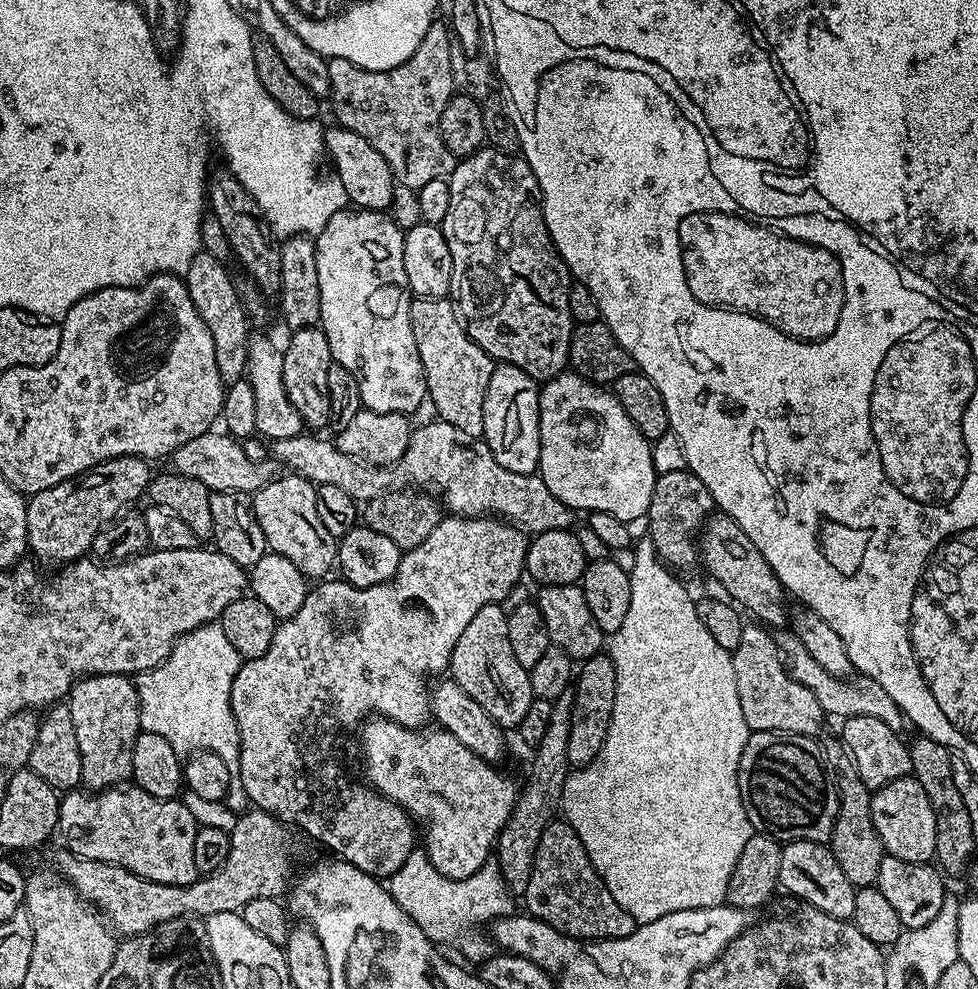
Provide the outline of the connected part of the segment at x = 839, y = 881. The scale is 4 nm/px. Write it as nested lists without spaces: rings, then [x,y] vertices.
[[[790,840],[780,850],[780,879],[783,886],[799,901],[812,904],[818,910],[839,920],[851,921],[857,886],[852,884],[836,861],[831,847],[809,840]]]

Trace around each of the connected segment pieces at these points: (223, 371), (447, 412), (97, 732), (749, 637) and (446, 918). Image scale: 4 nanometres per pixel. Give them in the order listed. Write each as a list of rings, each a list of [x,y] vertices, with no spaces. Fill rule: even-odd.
[[[202,250],[194,258],[194,262],[186,274],[186,283],[188,286],[188,296],[192,299],[192,304],[200,316],[200,320],[206,326],[206,330],[210,332],[210,338],[214,344],[214,358],[218,366],[220,383],[227,386],[245,379],[248,366],[248,337],[250,329],[248,329],[249,313],[246,311],[246,308],[246,313],[244,313],[244,308],[240,305],[240,296],[236,293],[236,288],[232,285],[232,280],[228,277],[228,272],[224,268],[227,267],[221,261],[216,260],[209,252]]]
[[[417,296],[410,306],[410,326],[414,330],[414,342],[418,342],[418,354],[424,367],[424,381],[428,387],[426,396],[436,407],[435,415],[450,426],[458,426],[462,434],[470,434],[477,438],[484,435],[484,399],[490,386],[494,361],[475,344],[468,334],[465,321],[462,319],[457,305],[451,299],[438,296]]]
[[[124,674],[81,678],[72,685],[66,706],[74,722],[74,734],[78,734],[83,787],[112,790],[123,785],[123,780],[131,777],[134,742],[142,731],[135,683]]]
[[[745,623],[742,642],[738,642],[731,653],[734,678],[738,682],[738,702],[742,702],[742,718],[746,718],[752,732],[793,732],[815,737],[826,723],[826,714],[820,709],[818,698],[789,676],[777,641],[774,636],[772,640],[767,631],[769,629],[759,623]]]
[[[413,850],[402,862],[402,866],[393,876],[387,877],[386,887],[394,902],[410,914],[413,920],[426,934],[426,938],[436,936],[432,942],[439,945],[442,940],[448,940],[445,949],[452,950],[455,944],[460,944],[464,951],[459,955],[468,961],[471,956],[482,956],[486,961],[497,955],[497,948],[488,948],[488,940],[480,936],[480,924],[476,920],[488,920],[488,916],[500,917],[500,912],[514,912],[513,893],[504,880],[504,874],[499,863],[485,864],[470,877],[455,880],[444,876],[432,864],[427,851]]]

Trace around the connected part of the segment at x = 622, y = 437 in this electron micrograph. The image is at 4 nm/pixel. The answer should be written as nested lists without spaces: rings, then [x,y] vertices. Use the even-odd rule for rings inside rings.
[[[561,370],[556,376],[545,379],[540,389],[540,466],[538,475],[544,485],[550,490],[553,501],[565,504],[568,508],[585,508],[585,513],[605,512],[614,518],[631,522],[630,520],[643,521],[648,514],[651,495],[654,494],[654,486],[658,475],[658,467],[652,461],[653,445],[641,434],[639,426],[632,421],[632,415],[620,404],[615,392],[601,386],[594,380],[587,380],[575,370]]]

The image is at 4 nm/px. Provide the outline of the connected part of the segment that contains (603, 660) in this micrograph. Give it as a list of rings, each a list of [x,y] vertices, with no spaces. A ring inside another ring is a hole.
[[[597,654],[583,661],[579,665],[578,677],[574,682],[570,746],[568,747],[569,765],[586,765],[600,753],[602,746],[606,742],[606,734],[610,730],[615,701],[616,666],[611,655]]]

